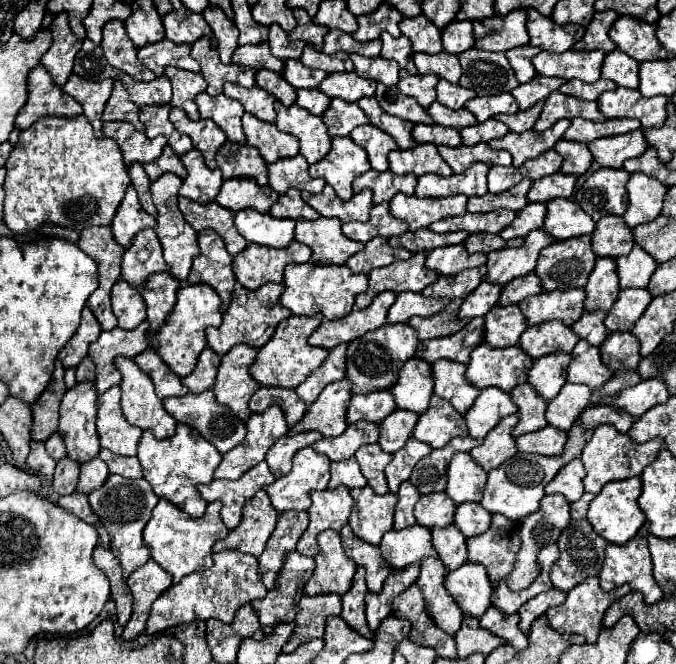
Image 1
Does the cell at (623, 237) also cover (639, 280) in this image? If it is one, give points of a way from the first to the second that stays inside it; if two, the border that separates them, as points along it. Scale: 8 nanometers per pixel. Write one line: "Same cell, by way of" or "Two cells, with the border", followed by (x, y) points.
Two cells, with the border (616, 259), (619, 256), (629, 254), (629, 252), (631, 252), (633, 246), (636, 243)

